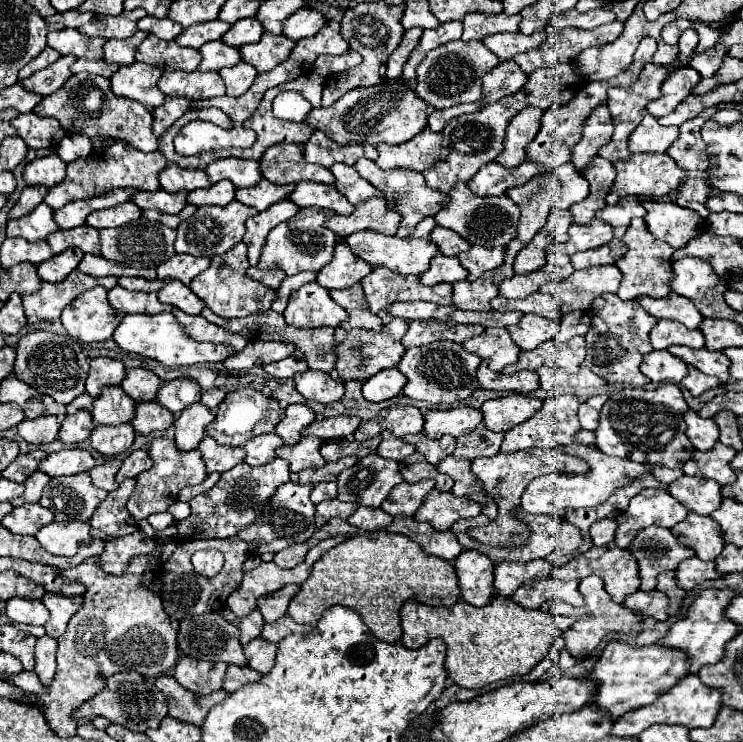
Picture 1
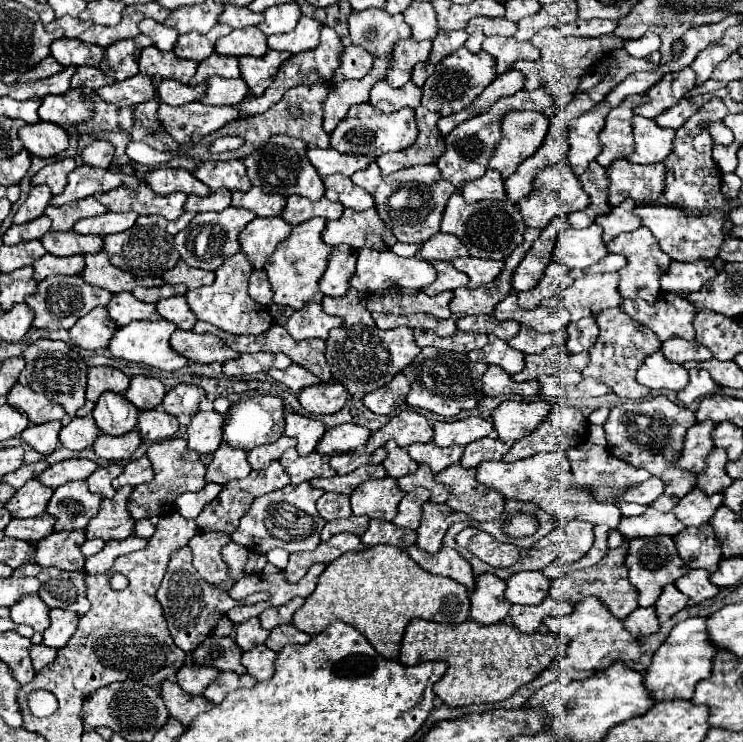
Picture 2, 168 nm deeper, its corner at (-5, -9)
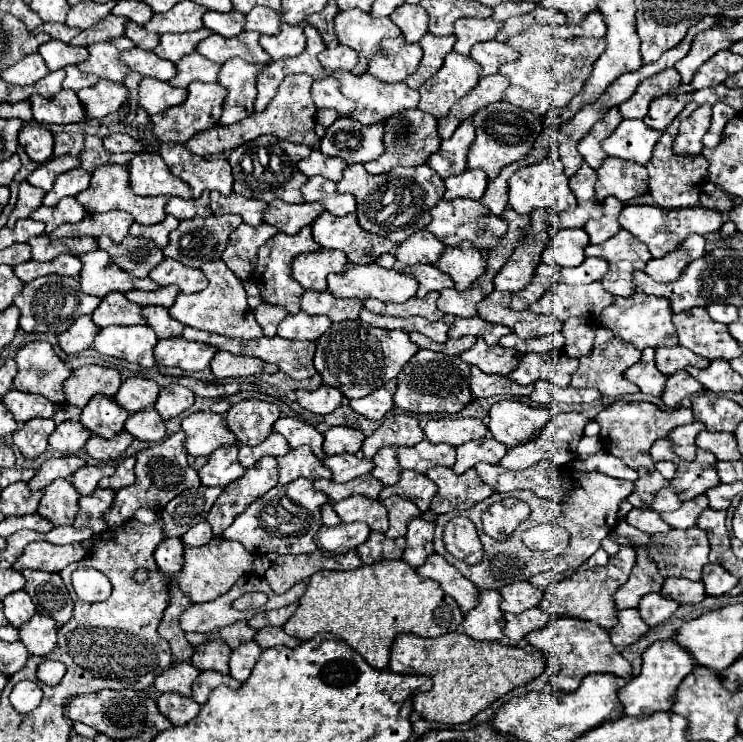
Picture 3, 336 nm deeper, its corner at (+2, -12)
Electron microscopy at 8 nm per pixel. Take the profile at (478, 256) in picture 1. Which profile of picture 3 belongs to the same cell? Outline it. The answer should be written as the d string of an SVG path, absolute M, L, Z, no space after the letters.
M460 244L460 248L446 246L446 252L442 252L434 266L454 280L454 288L466 290L480 274L484 274L486 258L472 244Z

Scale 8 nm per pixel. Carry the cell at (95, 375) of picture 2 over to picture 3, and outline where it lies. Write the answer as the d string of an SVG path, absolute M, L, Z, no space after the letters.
M80 366L72 372L72 376L62 384L66 404L84 408L88 400L96 394L102 396L116 396L120 388L120 372L104 366Z

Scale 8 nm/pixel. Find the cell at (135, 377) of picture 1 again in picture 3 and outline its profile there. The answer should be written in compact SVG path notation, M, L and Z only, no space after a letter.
M128 378L122 382L118 394L116 394L116 402L126 408L130 414L150 408L154 406L156 398L158 398L160 386L154 380L148 378Z

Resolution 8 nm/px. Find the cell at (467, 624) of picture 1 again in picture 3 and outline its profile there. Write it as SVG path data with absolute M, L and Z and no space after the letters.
M452 632L438 638L420 638L398 634L390 648L390 672L426 674L432 678L430 692L414 696L414 710L430 722L454 726L470 722L480 710L496 702L510 690L538 678L544 670L542 652L524 652L522 648L502 646L500 642L476 642L466 634Z

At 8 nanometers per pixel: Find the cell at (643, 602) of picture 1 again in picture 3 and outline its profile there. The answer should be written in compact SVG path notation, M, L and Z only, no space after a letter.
M618 610L616 618L618 624L610 630L614 646L630 646L648 632L648 626L644 624L644 620L636 610Z

